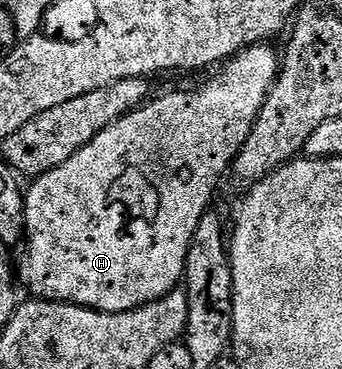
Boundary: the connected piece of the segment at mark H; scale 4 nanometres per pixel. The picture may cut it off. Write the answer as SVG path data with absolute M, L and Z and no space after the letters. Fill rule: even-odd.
M272 45L248 47L241 51L235 59L228 60L219 68L220 76L209 83L201 85L197 91L174 91L164 95L161 99L150 101L137 111L124 115L114 125L107 129L82 148L70 161L66 161L58 169L46 175L41 175L27 188L24 195L24 260L18 267L18 279L24 282L29 296L49 303L66 303L74 307L86 307L89 311L99 311L105 315L121 315L127 311L137 311L140 307L148 307L151 303L158 303L166 296L173 294L181 286L184 277L184 266L188 250L192 244L194 233L198 229L198 221L213 206L212 198L216 195L216 186L220 178L229 174L232 162L239 155L246 137L250 137L250 129L256 124L262 105L266 97L276 86L276 77L280 73L281 56Z

